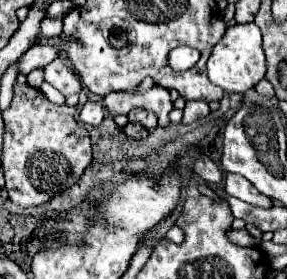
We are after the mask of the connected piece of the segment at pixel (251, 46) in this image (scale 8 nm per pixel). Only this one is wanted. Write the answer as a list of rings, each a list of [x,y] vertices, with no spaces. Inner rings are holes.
[[[235,24],[229,26],[223,38],[213,46],[207,60],[209,80],[225,92],[247,92],[265,76],[265,54],[261,48],[261,30],[257,24]]]

